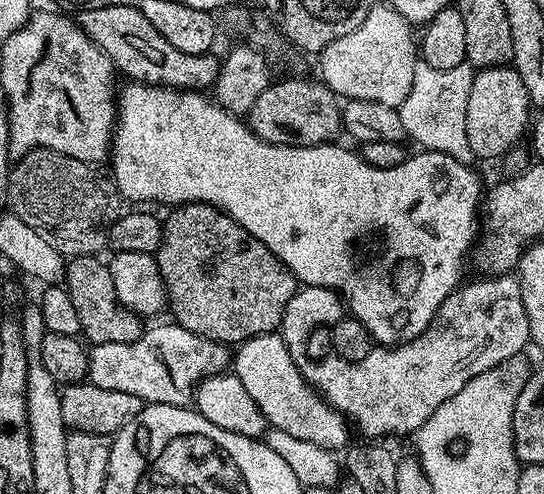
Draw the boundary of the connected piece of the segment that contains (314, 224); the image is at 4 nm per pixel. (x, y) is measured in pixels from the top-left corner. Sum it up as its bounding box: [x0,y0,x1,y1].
[110,82,482,347]

